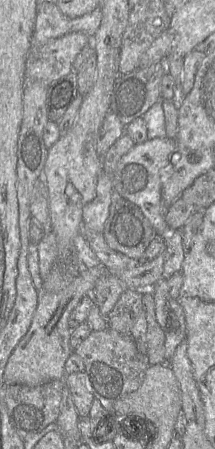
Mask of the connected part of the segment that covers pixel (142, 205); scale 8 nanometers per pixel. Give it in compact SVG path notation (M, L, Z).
M159 137L147 140L135 146L126 153L118 162L111 175L113 189L122 197L137 205L144 216L149 220L156 233L167 240L172 230L166 220L165 214L168 207L163 204L161 190L161 171L171 164L171 155L176 152L176 141L168 137Z

